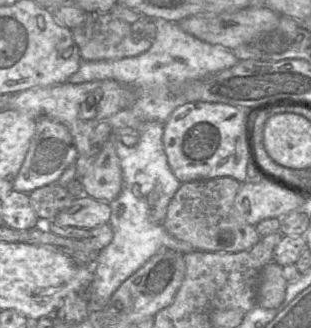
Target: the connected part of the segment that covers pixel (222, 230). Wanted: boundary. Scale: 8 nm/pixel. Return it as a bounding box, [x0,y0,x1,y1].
[164,177,261,253]

